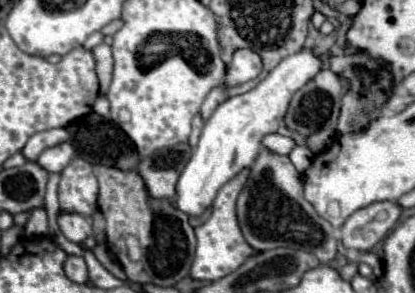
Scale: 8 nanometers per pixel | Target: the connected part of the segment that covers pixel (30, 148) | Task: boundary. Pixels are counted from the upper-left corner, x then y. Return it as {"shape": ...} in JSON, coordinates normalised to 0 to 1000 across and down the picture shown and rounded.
{"shape":[[[111,440],[111,447],[96,447],[96,454],[82,454],[67,488],[58,495],[58,509],[48,515],[67,549],[87,549],[92,529],[116,509],[116,502],[130,502],[149,481],[164,481],[164,447],[159,440]]]}

